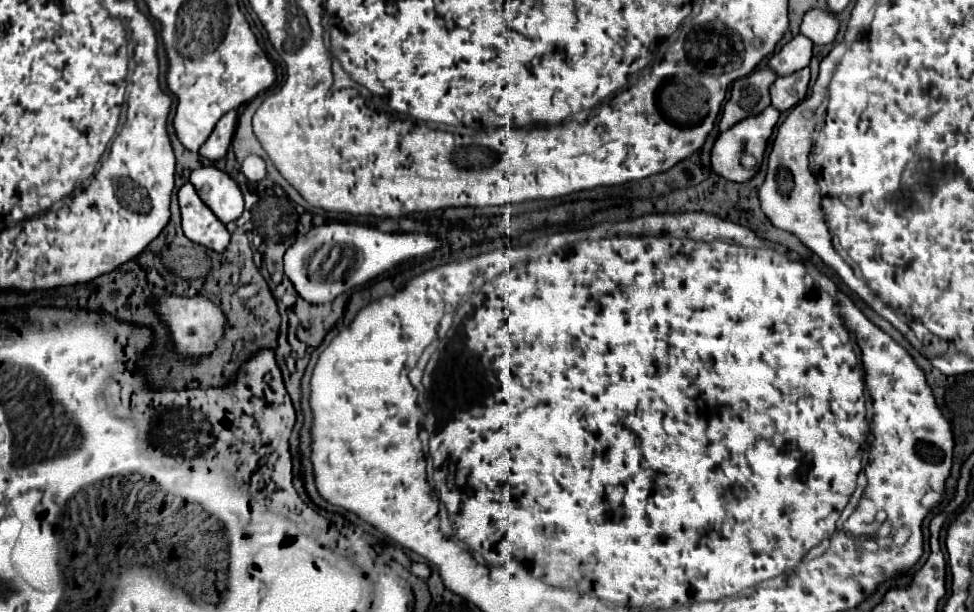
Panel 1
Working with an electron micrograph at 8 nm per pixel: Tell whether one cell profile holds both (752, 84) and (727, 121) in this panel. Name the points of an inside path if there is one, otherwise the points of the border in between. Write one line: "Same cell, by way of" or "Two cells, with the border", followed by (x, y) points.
Same cell, by way of (744, 113)

